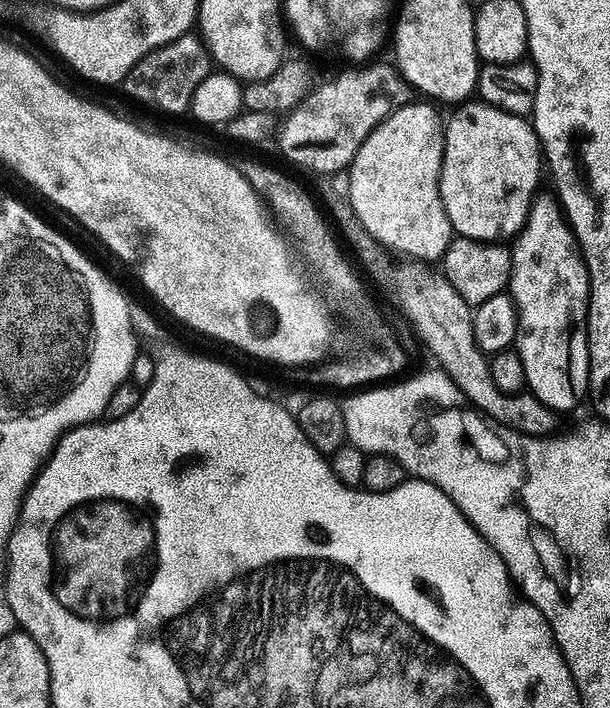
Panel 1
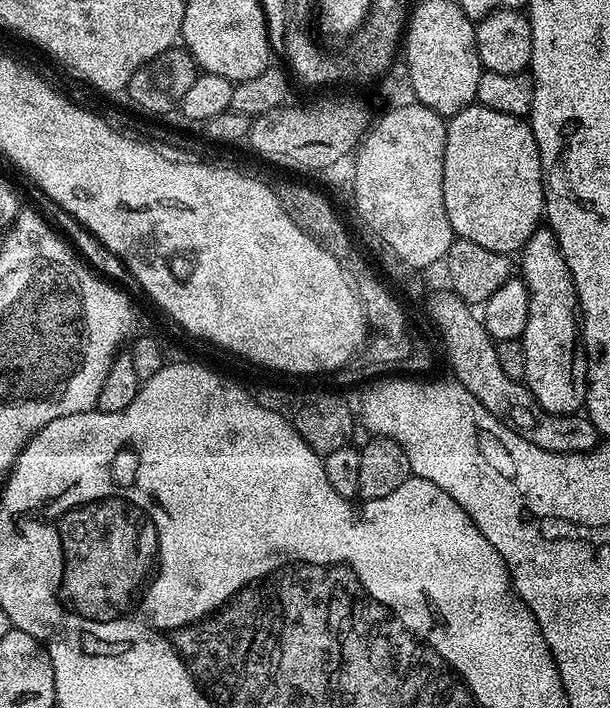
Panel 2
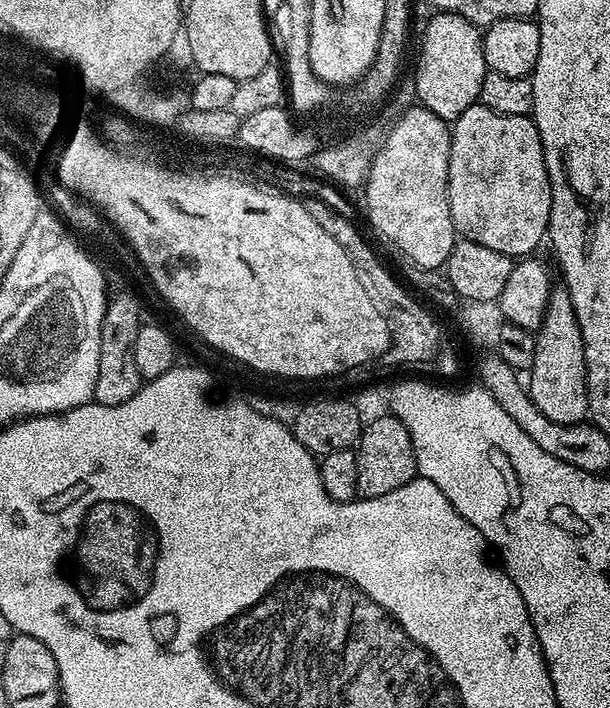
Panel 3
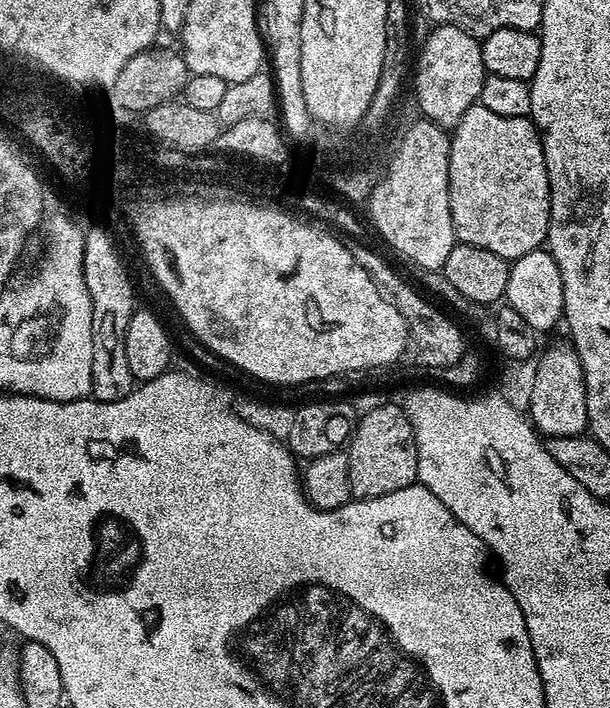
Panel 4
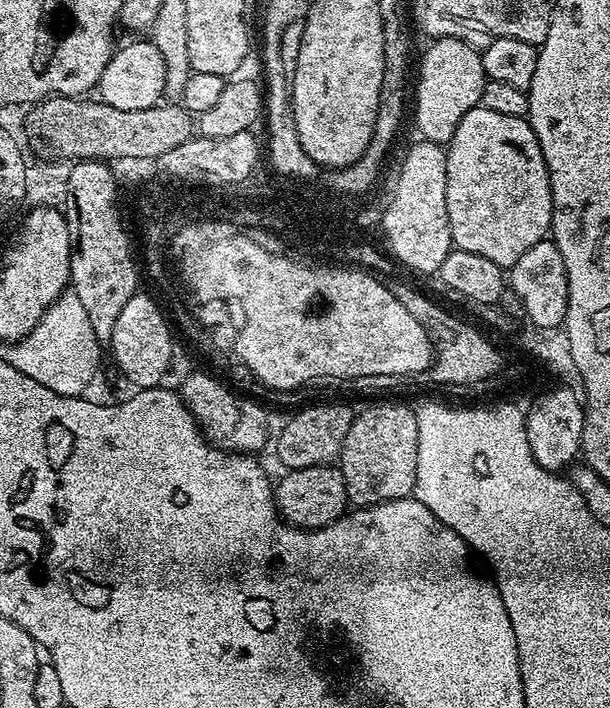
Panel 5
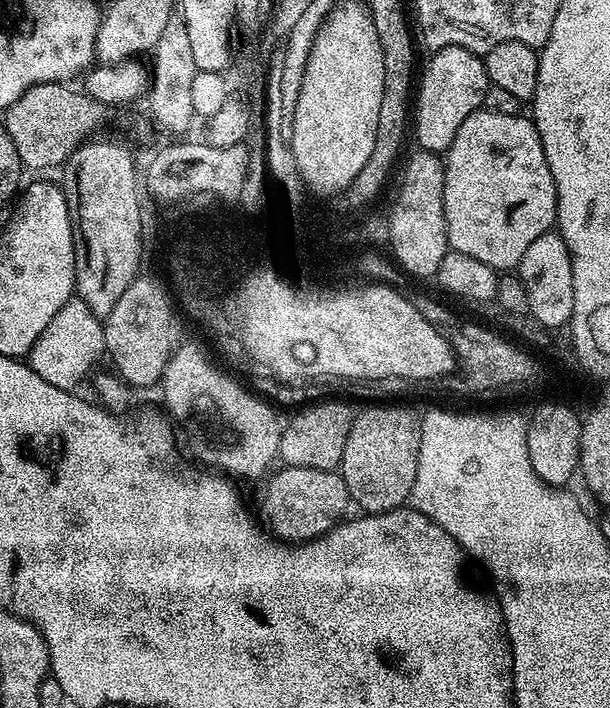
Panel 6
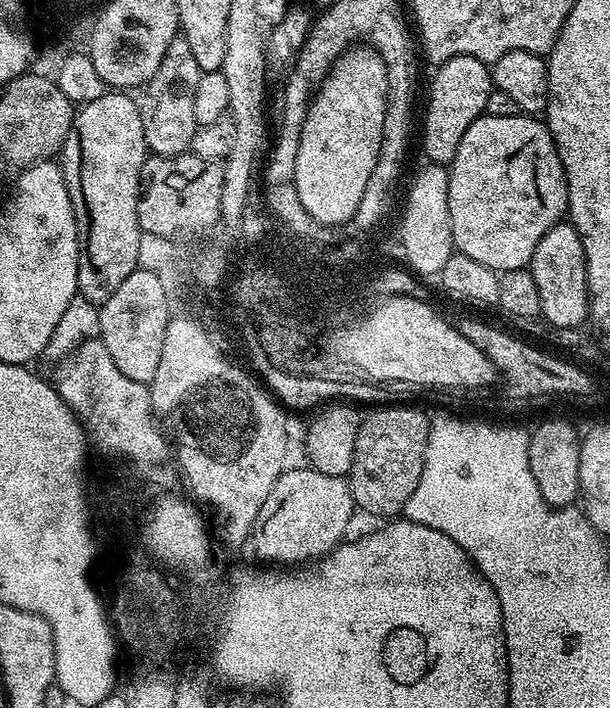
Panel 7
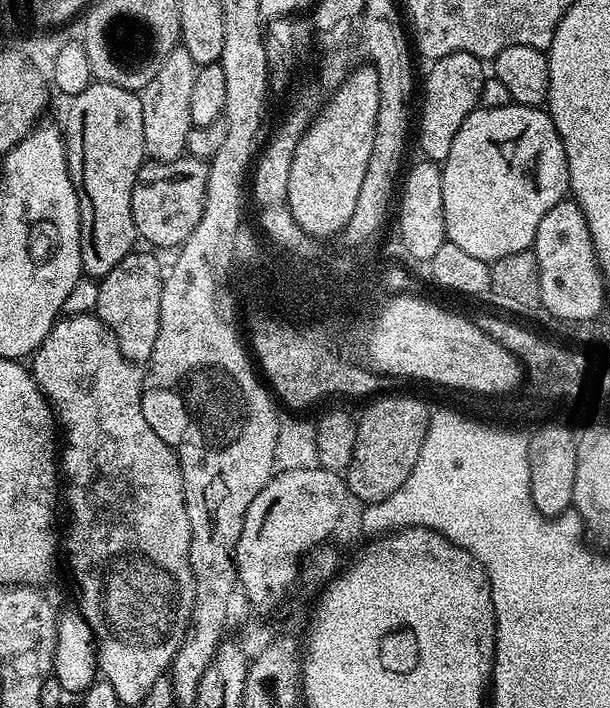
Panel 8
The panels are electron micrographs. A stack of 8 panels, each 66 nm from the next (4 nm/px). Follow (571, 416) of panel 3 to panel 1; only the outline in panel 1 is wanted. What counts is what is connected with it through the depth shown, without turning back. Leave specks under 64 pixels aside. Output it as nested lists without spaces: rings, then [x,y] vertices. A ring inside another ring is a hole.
[[[537,195],[532,201],[532,209],[528,211],[528,217],[524,223],[524,229],[520,235],[511,241],[512,250],[512,273],[508,279],[507,291],[512,300],[516,303],[516,338],[514,341],[514,351],[522,358],[522,370],[526,370],[526,388],[532,395],[537,396],[547,408],[552,409],[557,414],[568,412],[571,408],[576,408],[580,404],[580,399],[589,395],[588,390],[588,367],[590,358],[588,357],[588,271],[584,266],[584,257],[581,256],[579,248],[576,246],[576,237],[572,235],[572,230],[564,219],[563,209],[551,195]]]

